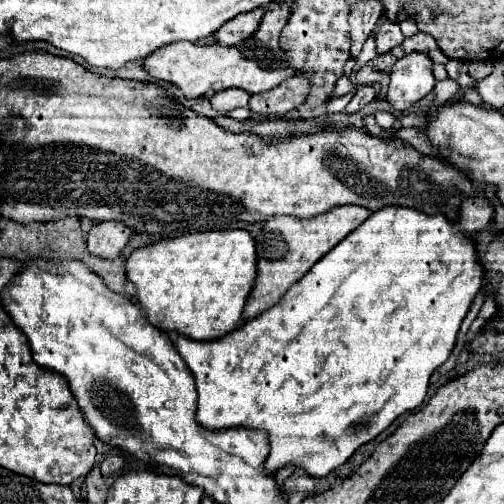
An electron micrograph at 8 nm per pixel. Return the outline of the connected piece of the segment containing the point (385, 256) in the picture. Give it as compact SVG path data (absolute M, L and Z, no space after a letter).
M483 194L479 196L461 196L461 206L457 220L451 220L443 214L427 216L425 212L419 212L415 208L407 206L387 206L379 212L373 212L343 244L335 246L323 260L319 260L297 284L293 284L287 294L281 298L279 304L263 312L261 316L247 320L243 326L233 330L231 334L211 340L211 342L197 342L185 336L173 336L173 344L177 346L179 354L185 358L189 370L195 376L197 394L199 394L199 406L197 406L197 422L207 430L227 430L227 428L251 428L251 430L263 430L267 432L269 440L269 456L265 460L265 472L275 474L279 468L295 466L305 470L309 476L327 476L331 470L341 466L361 444L367 444L375 436L379 436L397 416L403 412L415 410L423 404L429 378L435 368L447 362L451 350L457 342L459 326L475 298L475 294L481 288L483 280L483 264L479 264L477 258L477 240L475 234L487 230L493 222L495 208L489 198Z

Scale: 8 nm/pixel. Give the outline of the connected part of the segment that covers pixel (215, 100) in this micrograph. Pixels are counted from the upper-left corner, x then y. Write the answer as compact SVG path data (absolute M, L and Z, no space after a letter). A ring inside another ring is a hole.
M229 88L229 90L223 90L223 92L213 94L211 104L213 104L213 108L219 114L227 114L227 110L231 110L231 108L247 106L249 104L249 98L251 98L249 92L243 92L241 88Z

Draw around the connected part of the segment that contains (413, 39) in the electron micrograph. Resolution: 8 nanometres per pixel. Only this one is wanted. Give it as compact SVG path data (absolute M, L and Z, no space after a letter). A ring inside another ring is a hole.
M417 32L415 36L409 36L401 42L401 48L405 54L417 50L417 52L425 52L427 56L431 56L431 60L435 64L445 64L447 62L447 56L443 56L443 52L439 50L437 42L433 40L433 36L427 36L425 32Z

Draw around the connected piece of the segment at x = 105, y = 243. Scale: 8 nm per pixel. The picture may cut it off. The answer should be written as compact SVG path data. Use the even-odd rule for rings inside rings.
M99 222L89 230L87 250L103 260L115 260L127 246L131 230L121 222Z

